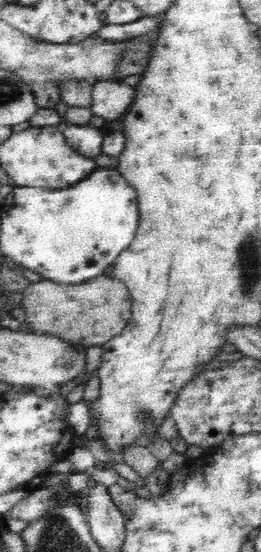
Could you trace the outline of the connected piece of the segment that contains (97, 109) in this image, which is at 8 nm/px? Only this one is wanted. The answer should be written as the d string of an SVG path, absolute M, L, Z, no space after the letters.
M99 80L91 86L91 100L87 109L91 115L103 120L115 120L129 110L127 106L133 102L134 87L119 81Z

